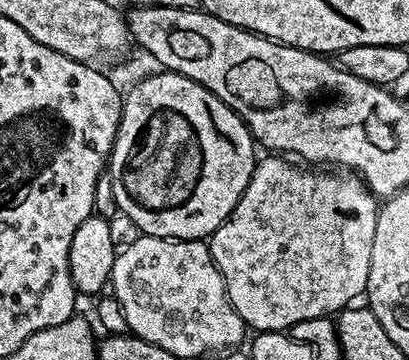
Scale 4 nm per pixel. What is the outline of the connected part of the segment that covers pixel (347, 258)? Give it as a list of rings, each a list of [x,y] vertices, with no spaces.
[[[267,154],[256,163],[253,174],[249,178],[249,186],[245,186],[245,194],[237,202],[233,214],[218,230],[209,237],[211,260],[217,266],[221,278],[225,282],[225,290],[229,294],[229,302],[237,314],[241,314],[244,325],[253,328],[256,333],[281,332],[286,333],[297,322],[305,322],[309,318],[331,318],[343,311],[344,308],[354,305],[355,300],[364,295],[369,282],[369,257],[373,251],[373,230],[377,230],[377,214],[380,205],[376,197],[368,190],[367,185],[354,174],[344,174],[339,170],[316,170],[311,166],[300,166],[290,159],[279,154]]]

